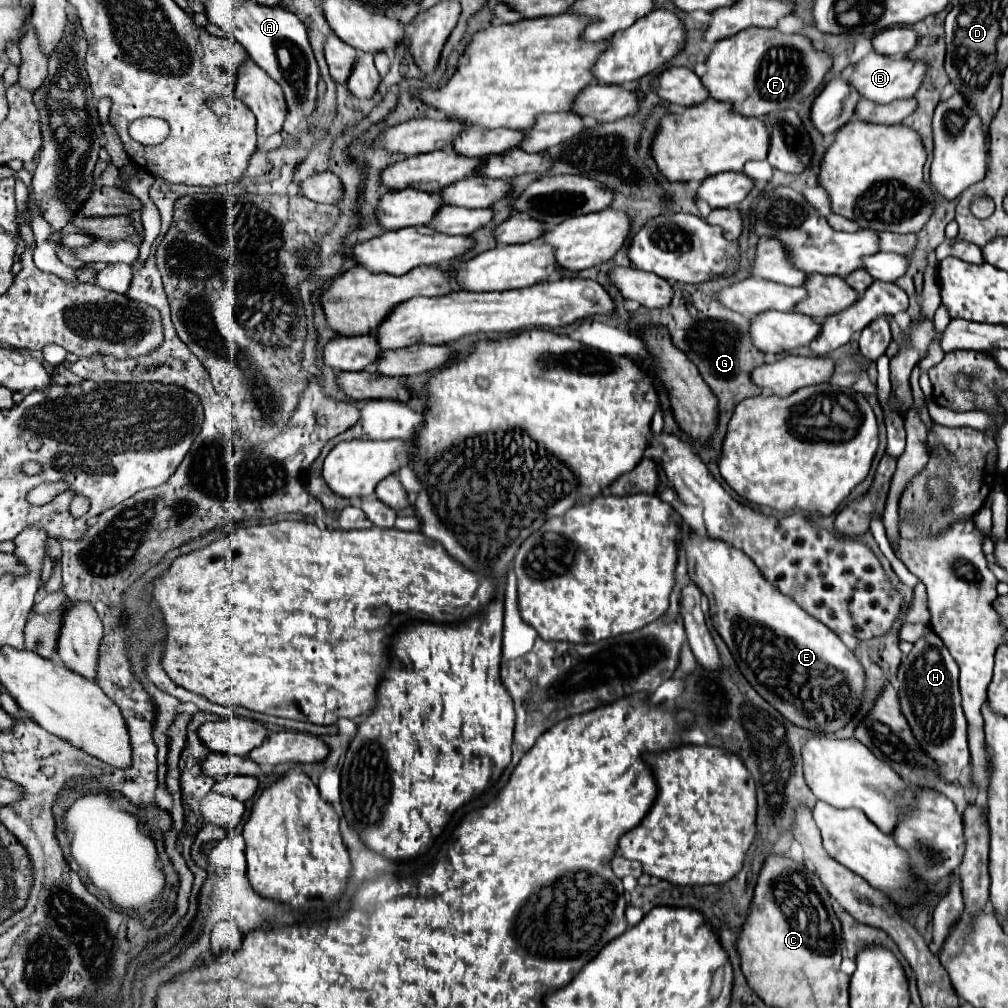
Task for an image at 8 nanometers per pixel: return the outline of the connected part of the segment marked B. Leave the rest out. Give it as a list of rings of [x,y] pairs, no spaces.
[[[869,53],[861,61],[857,61],[851,69],[847,69],[847,83],[855,87],[855,91],[873,101],[873,103],[891,103],[895,99],[913,97],[925,77],[925,63],[923,61],[909,61],[905,57],[893,59],[879,53]]]

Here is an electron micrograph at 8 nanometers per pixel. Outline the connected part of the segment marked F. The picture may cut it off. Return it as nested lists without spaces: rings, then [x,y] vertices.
[[[747,29],[733,37],[717,41],[707,57],[707,73],[701,77],[709,97],[733,105],[733,113],[743,117],[763,117],[775,109],[789,105],[817,91],[831,59],[817,51],[803,35],[783,35],[775,29]]]

